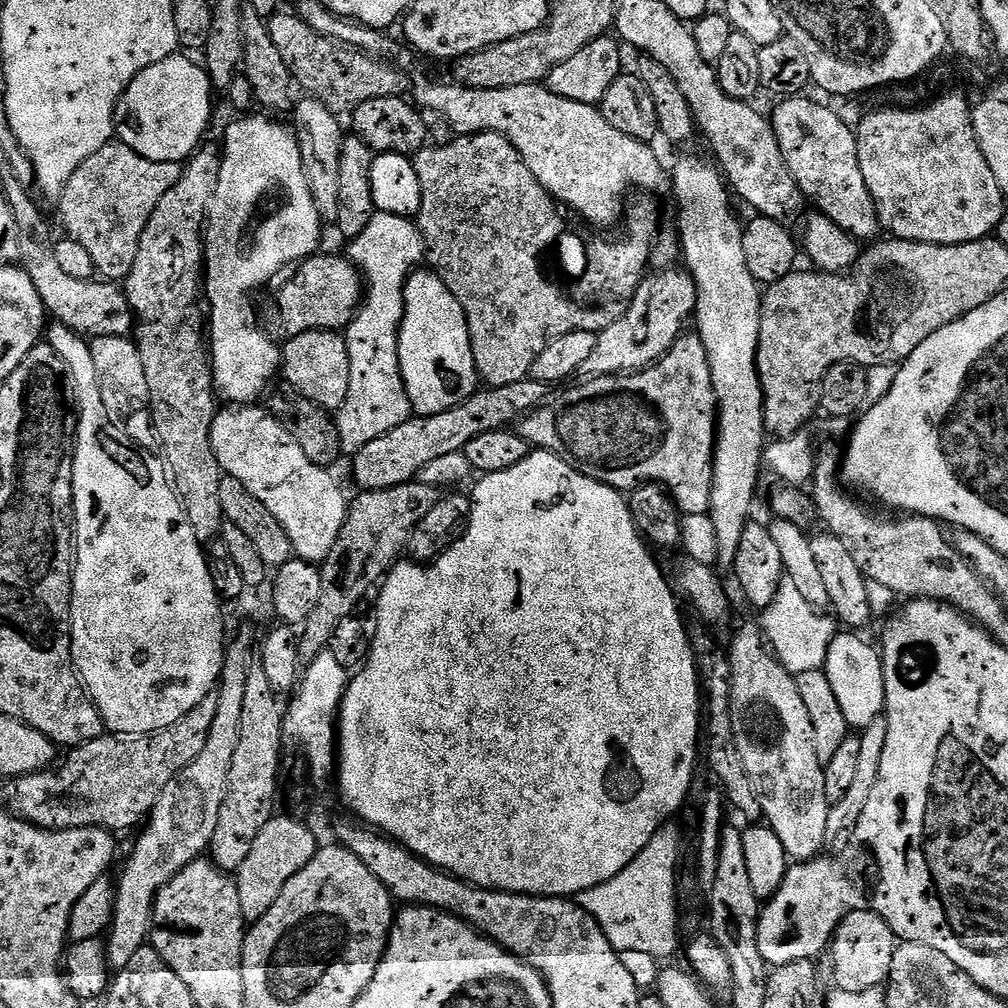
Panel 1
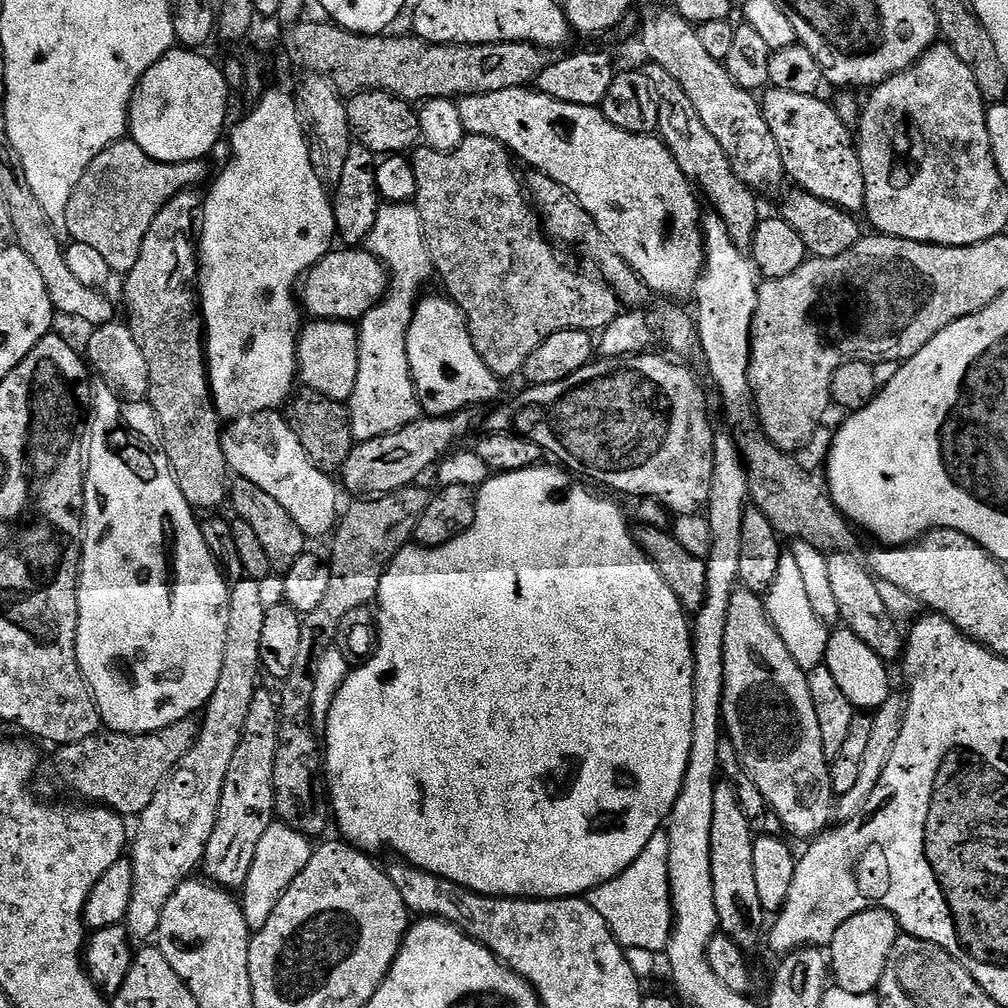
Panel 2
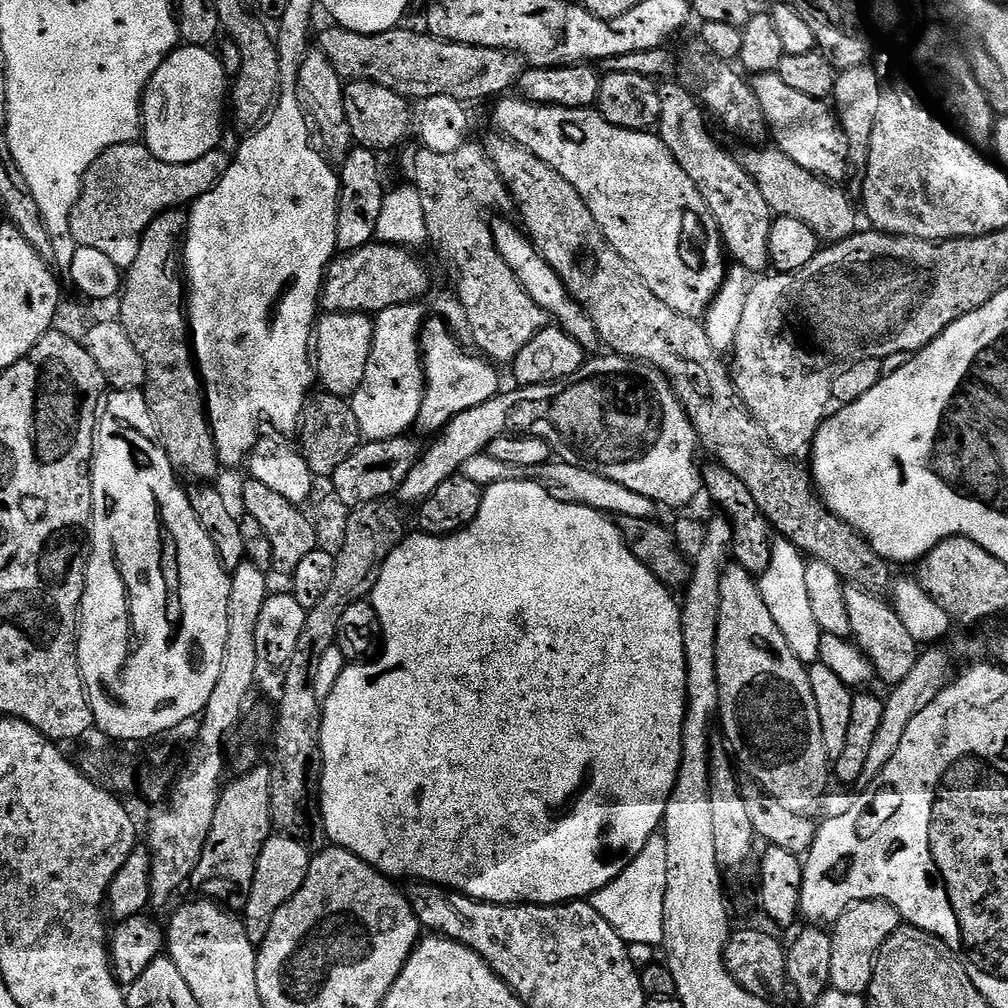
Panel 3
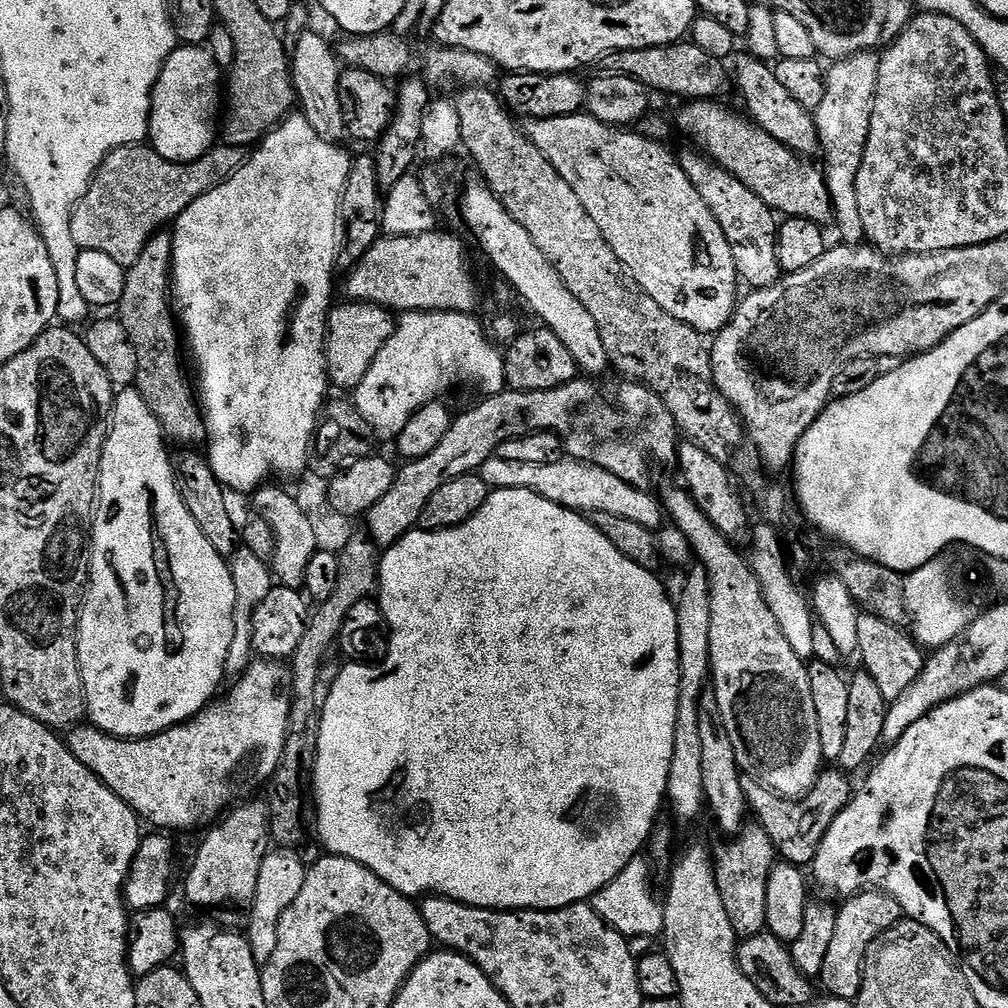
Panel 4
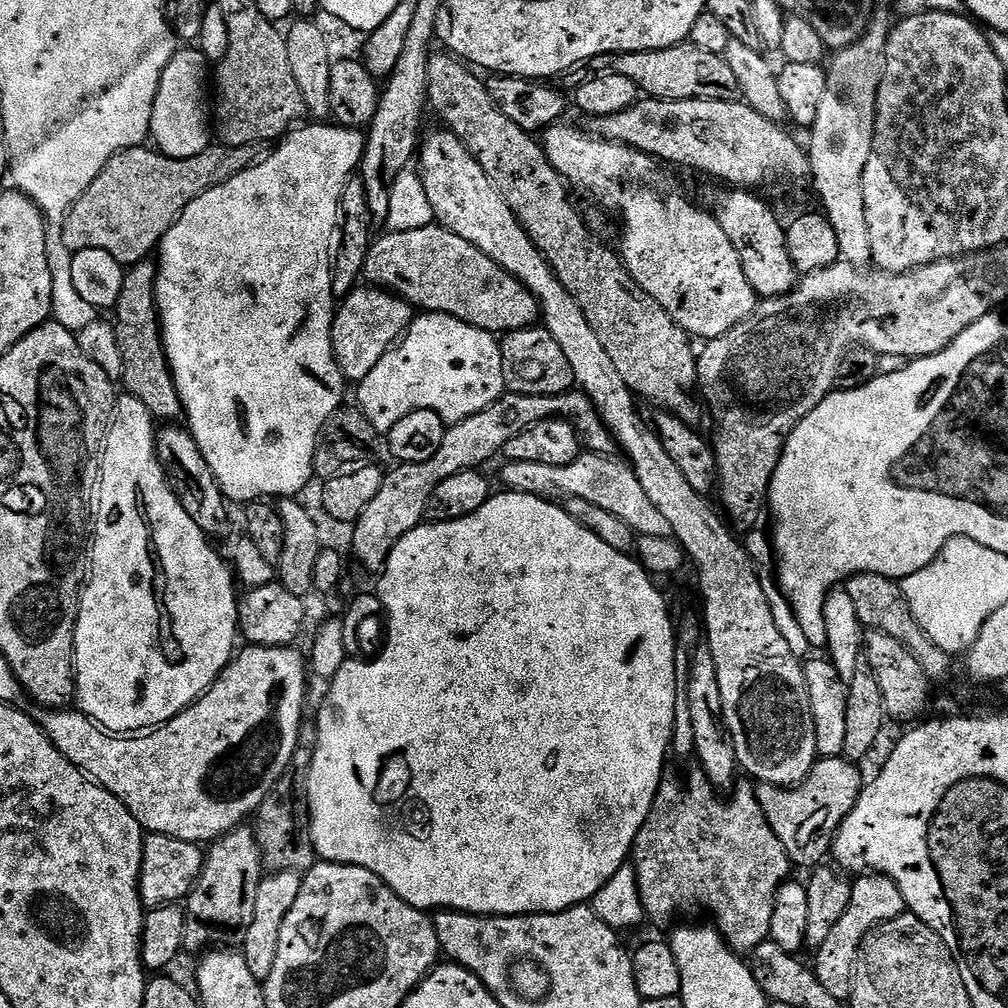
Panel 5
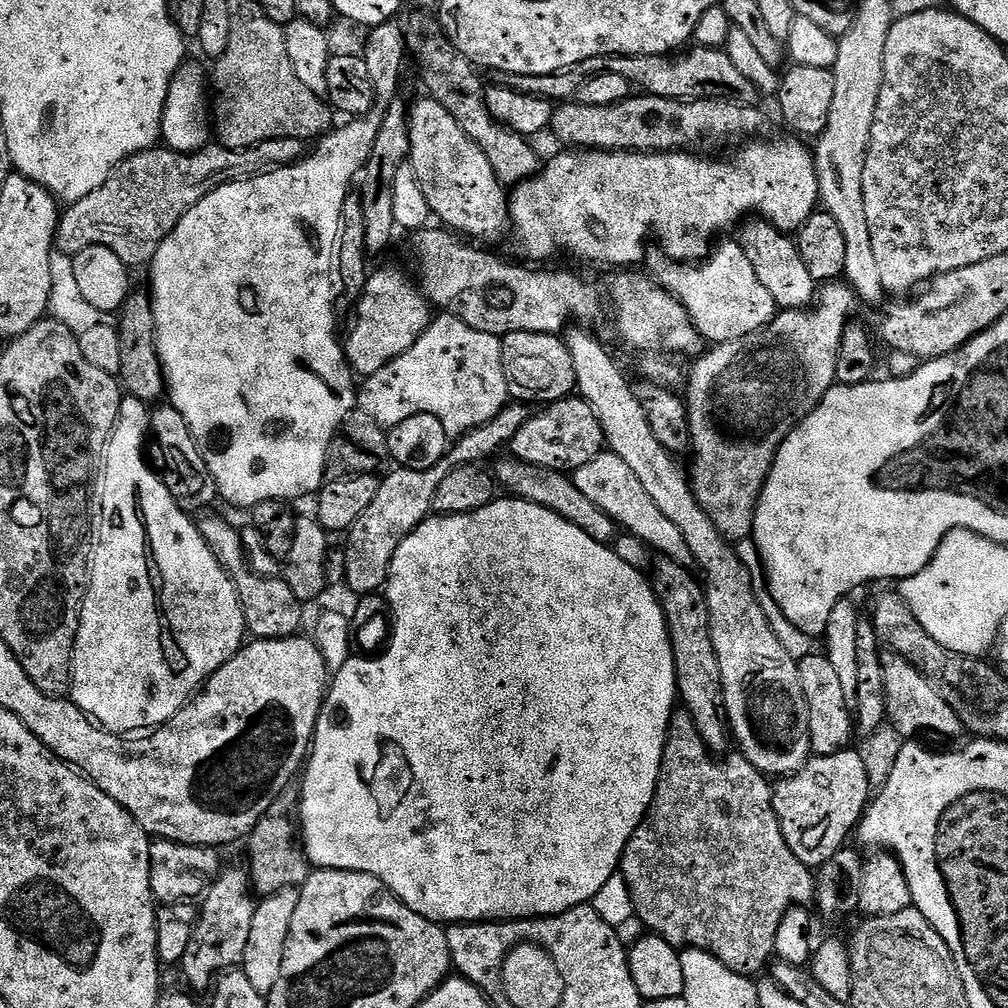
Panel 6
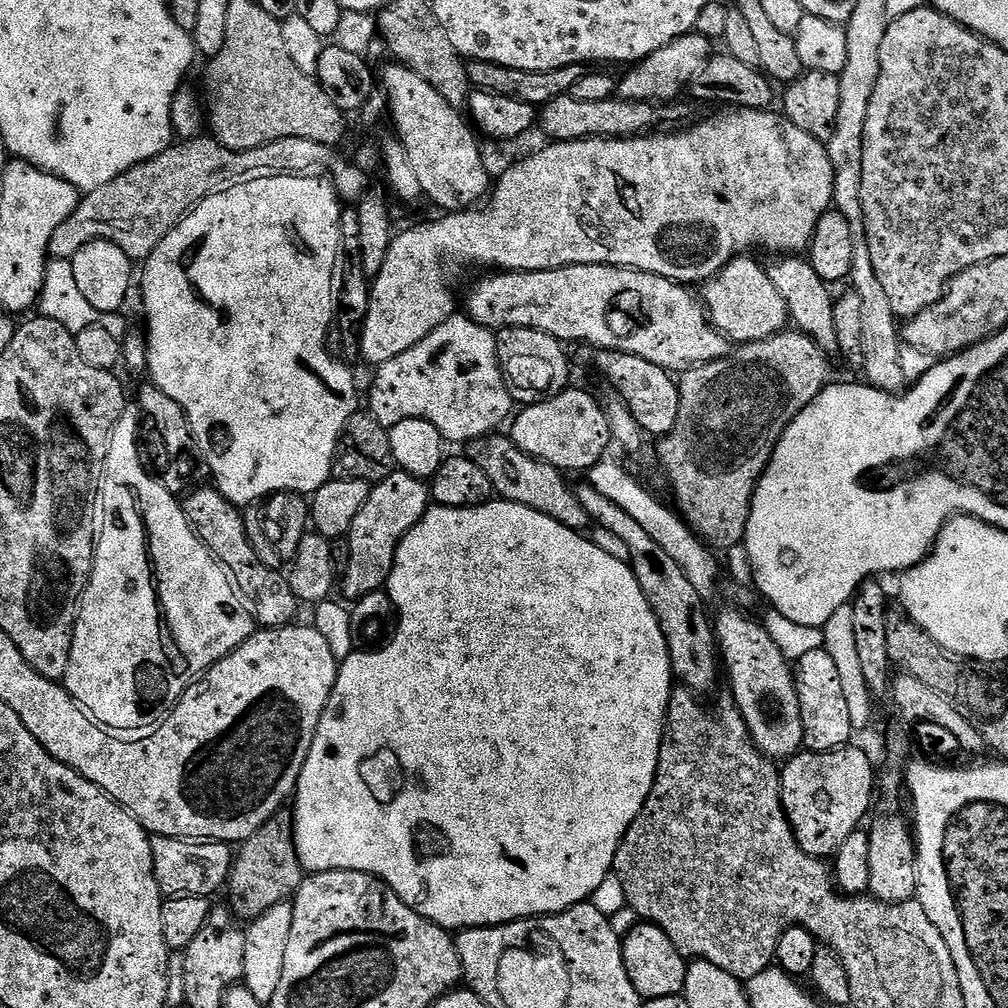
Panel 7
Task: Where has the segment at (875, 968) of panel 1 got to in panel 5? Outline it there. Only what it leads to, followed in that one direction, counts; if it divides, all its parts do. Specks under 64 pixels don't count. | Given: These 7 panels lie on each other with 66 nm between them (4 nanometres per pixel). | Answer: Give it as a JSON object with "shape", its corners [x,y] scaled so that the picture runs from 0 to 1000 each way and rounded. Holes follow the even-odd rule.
{"shape":[[[854,868],[846,876],[843,899],[839,899],[839,907],[835,907],[835,912],[827,918],[827,923],[823,923],[819,935],[809,943],[808,959],[815,979],[835,994],[844,993],[849,973],[849,956],[853,952],[853,939],[859,927],[863,927],[863,923],[867,923],[872,917],[878,917],[898,908],[898,905],[899,898],[895,891],[895,883],[891,883],[891,879],[882,869]]]}

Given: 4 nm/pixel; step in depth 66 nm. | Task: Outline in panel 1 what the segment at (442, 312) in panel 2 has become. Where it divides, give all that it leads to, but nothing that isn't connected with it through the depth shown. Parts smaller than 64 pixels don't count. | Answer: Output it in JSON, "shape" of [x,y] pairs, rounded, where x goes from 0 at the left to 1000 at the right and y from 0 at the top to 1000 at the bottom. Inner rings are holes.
{"shape":[[[414,268],[405,275],[401,285],[401,314],[395,335],[395,355],[403,391],[407,395],[410,410],[414,413],[438,411],[438,407],[454,403],[474,388],[470,347],[466,343],[466,327],[458,300],[454,300],[454,296],[450,296],[450,292],[442,288],[442,280],[438,280],[438,276],[435,276],[431,269]]]}

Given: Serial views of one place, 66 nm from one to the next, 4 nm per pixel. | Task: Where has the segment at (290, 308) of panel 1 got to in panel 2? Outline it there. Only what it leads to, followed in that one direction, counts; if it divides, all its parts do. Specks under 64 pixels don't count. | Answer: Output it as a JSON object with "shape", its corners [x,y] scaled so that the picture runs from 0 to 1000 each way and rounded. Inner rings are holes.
{"shape":[[[341,244],[336,248],[323,251],[301,275],[296,298],[310,317],[355,319],[385,290],[387,275],[377,257],[357,244]]]}

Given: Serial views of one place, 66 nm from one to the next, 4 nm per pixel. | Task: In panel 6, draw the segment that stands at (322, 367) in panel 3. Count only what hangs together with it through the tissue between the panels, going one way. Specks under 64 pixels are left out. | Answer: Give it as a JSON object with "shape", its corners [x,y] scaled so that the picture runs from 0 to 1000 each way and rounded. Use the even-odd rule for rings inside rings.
{"shape":[[[377,266],[374,270],[372,267],[366,273],[349,315],[349,326],[346,327],[345,334],[343,332],[340,334],[339,344],[341,352],[345,354],[345,364],[354,374],[364,375],[375,371],[375,367],[379,367],[379,363],[383,363],[391,355],[403,351],[403,347],[407,347],[407,343],[411,343],[411,339],[415,339],[417,332],[425,326],[425,322],[431,316],[431,306],[410,277],[408,279],[405,275],[400,274],[393,266]]]}

